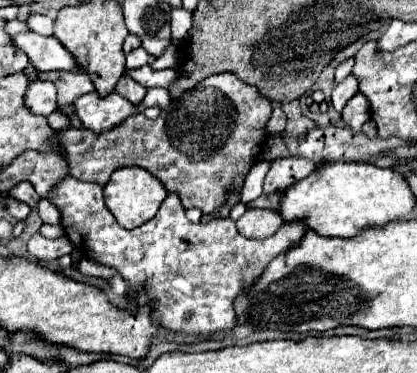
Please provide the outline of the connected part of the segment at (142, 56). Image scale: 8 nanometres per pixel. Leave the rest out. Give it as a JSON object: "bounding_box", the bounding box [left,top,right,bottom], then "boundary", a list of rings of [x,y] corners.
{"bounding_box":[126,47,150,69],"boundary":[[[138,47],[126,55],[126,69],[138,69],[146,65],[148,61],[150,61],[150,55],[142,47]]]}

